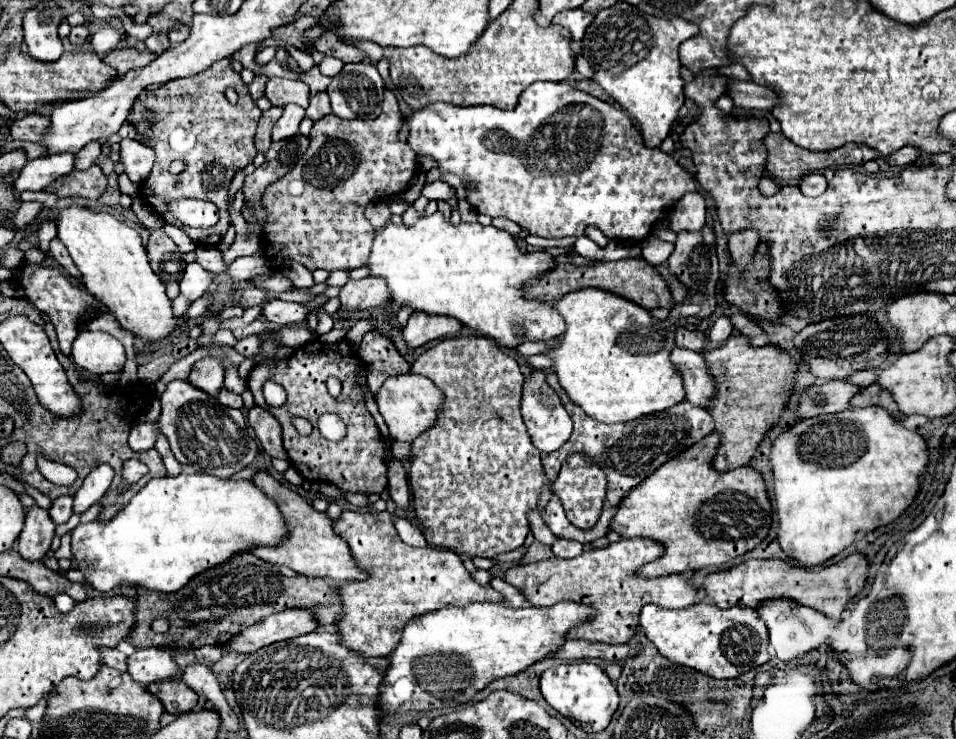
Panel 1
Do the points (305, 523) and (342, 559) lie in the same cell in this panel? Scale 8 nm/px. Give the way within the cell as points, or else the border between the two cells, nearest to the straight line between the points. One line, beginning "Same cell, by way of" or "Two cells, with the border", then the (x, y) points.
Same cell, by way of (321, 542)

